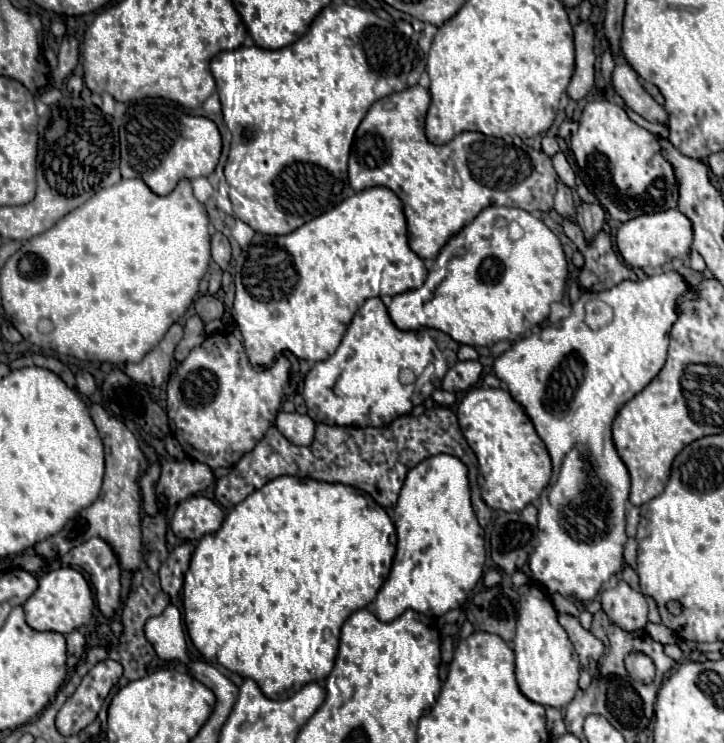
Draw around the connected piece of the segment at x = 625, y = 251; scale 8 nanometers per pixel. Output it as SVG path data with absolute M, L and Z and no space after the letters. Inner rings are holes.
M664 210L628 220L616 234L616 246L632 268L660 268L674 258L688 260L692 246L692 224L680 210Z

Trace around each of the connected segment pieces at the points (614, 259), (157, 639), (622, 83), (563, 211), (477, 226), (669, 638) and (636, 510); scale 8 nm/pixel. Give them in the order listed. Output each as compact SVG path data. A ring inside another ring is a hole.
M564 224L564 232L584 256L584 266L580 270L580 286L586 292L610 290L622 280L636 280L632 268L628 268L612 248L608 232L598 232L594 240L586 240L582 230L574 224Z
M168 606L160 616L154 616L146 622L146 638L154 646L156 654L162 660L180 660L188 662L186 640L182 630L182 618L176 606Z
M626 62L616 64L612 74L612 84L614 90L624 98L624 102L642 118L658 124L668 122L668 112L642 88L642 84L638 82L638 74L632 70L630 64Z
M558 182L558 192L556 192L556 200L554 200L554 210L562 216L568 218L572 222L576 222L576 200L572 196L572 190L566 188L562 182Z
M488 206L486 210L482 210L468 226L464 226L438 254L426 282L422 284L422 288L416 288L416 290L408 290L408 292L402 292L402 294L396 294L392 298L392 304L388 306L388 314L392 318L392 322L400 328L400 330L418 330L420 326L424 328L436 328L436 330L442 330L446 332L448 336L452 336L456 342L462 342L462 344L468 344L468 346L492 346L500 340L518 340L526 330L530 330L532 326L544 322L550 314L550 304L552 302L560 302L562 296L564 296L564 286L566 286L566 278L568 278L568 264L566 264L566 256L564 256L564 250L562 250L562 242L558 240L558 236L536 216L532 216L530 212L522 210L522 208L500 208L500 206ZM496 218L508 218L508 220L516 220L520 226L524 226L524 236L522 240L510 240L508 238L508 228L506 226L496 226Z
M648 622L648 624L646 624L646 632L648 632L656 642L660 642L660 644L674 644L674 642L676 642L676 634L674 634L670 628L666 628L664 624L652 624L652 622Z
M631 507L626 513L626 533L630 538L635 538L637 534L637 528L640 521L640 507Z

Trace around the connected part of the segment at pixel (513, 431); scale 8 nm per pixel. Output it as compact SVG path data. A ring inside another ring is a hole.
M472 388L458 404L458 422L478 458L478 484L484 502L494 510L520 512L548 486L552 464L544 442L524 408L500 388Z

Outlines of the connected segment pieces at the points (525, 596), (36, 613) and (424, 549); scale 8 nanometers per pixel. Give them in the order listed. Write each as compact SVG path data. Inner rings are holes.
M528 582L520 590L520 612L516 622L516 636L512 643L515 654L515 675L520 692L542 706L564 708L578 690L580 662L566 636L566 630L558 624L558 612L552 606L548 594L536 584Z
M60 568L46 572L40 582L36 592L24 602L24 612L26 612L26 622L34 630L54 630L60 634L68 634L80 626L86 626L92 618L94 610L94 598L92 590L86 582L86 578L72 568Z
M438 454L422 460L422 464L414 466L400 490L398 502L394 506L394 526L398 534L398 550L394 556L392 570L378 590L378 596L374 600L376 604L376 616L382 622L390 622L398 618L404 610L412 608L424 616L436 618L446 614L452 608L462 608L474 590L476 582L480 580L484 572L486 562L486 550L484 550L484 532L474 516L474 510L470 506L470 488L468 488L468 470L466 466L456 458L448 454Z

